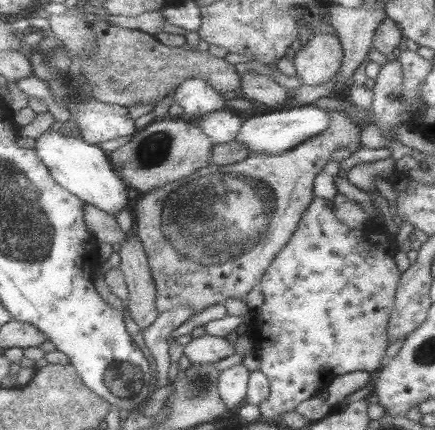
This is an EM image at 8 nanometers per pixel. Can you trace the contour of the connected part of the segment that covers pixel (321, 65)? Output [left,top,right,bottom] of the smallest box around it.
[296,34,346,85]

